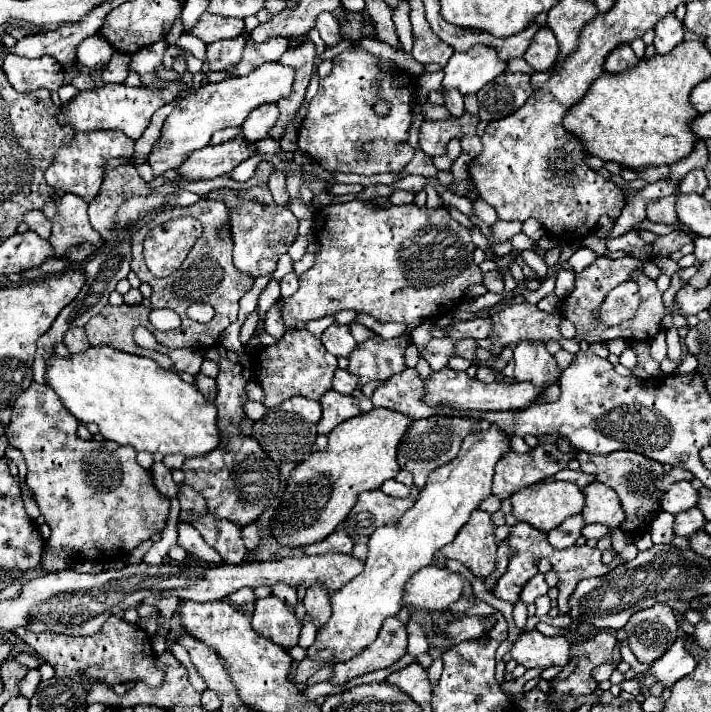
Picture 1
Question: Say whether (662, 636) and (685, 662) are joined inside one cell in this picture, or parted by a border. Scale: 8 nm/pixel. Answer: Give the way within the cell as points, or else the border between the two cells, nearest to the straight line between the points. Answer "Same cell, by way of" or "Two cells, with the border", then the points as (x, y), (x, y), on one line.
Two cells, with the border (651, 665), (655, 661), (657, 661), (657, 659), (660, 659), (671, 648), (671, 645), (675, 643), (680, 634)

